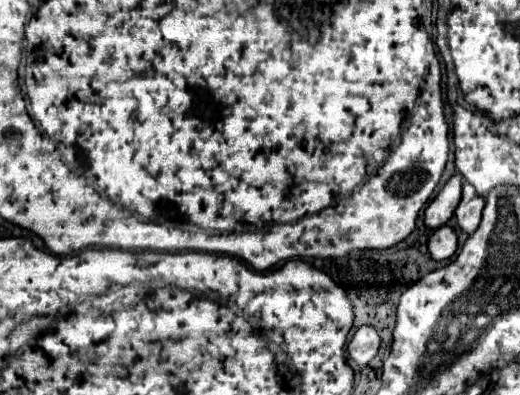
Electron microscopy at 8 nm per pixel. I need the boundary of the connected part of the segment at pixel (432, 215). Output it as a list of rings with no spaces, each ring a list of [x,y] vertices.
[[[454,174],[446,182],[446,186],[440,190],[440,194],[424,210],[424,226],[428,230],[440,228],[452,218],[456,204],[460,202],[460,192],[462,192],[462,178],[460,178],[460,174]]]

